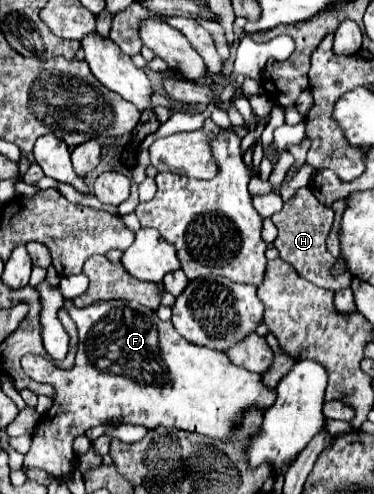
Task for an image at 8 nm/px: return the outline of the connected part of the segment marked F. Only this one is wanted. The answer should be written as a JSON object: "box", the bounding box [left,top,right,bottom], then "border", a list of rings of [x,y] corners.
{"box":[21,300,275,478],"border":[[[67,300],[65,308],[79,328],[79,350],[73,368],[57,368],[50,360],[35,354],[21,358],[21,366],[27,376],[55,388],[53,406],[41,416],[35,428],[25,468],[39,468],[53,478],[67,478],[75,466],[75,452],[71,446],[73,438],[85,434],[87,428],[97,424],[141,424],[147,428],[157,428],[163,424],[185,432],[197,432],[215,440],[229,440],[233,430],[243,422],[243,414],[249,408],[265,412],[275,402],[275,390],[265,386],[259,374],[239,368],[225,352],[189,344],[183,340],[183,336],[179,336],[171,322],[161,322],[153,310],[143,308],[137,302],[111,300],[87,308],[75,308],[71,300]]]}

